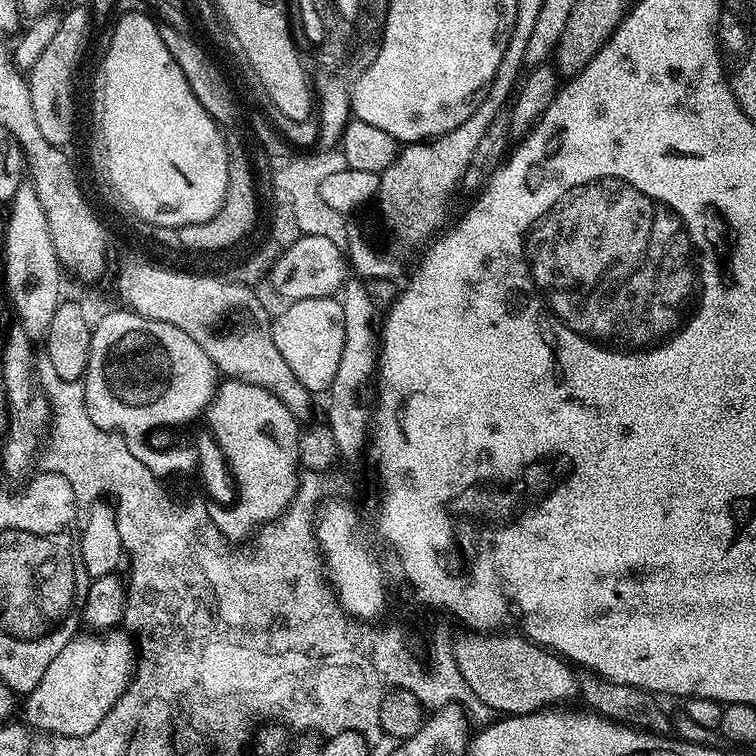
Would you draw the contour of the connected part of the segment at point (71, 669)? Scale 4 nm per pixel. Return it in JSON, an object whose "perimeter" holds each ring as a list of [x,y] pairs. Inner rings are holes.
{"perimeter":[[[109,630],[103,634],[87,635],[77,635],[66,646],[62,646],[58,658],[54,658],[46,674],[42,674],[42,682],[38,682],[38,686],[34,686],[34,690],[27,693],[25,700],[28,701],[24,704],[23,719],[28,727],[37,733],[49,732],[52,738],[90,734],[106,718],[106,714],[132,681],[134,644],[127,631]]]}

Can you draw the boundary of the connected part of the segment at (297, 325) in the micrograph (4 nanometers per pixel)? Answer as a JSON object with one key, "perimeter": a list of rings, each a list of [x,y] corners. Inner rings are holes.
{"perimeter":[[[336,296],[291,301],[280,313],[275,313],[272,321],[272,337],[274,346],[278,346],[282,358],[286,358],[290,370],[298,374],[298,382],[306,386],[309,394],[317,394],[316,392],[324,394],[329,391],[331,383],[334,382],[334,374],[338,371],[338,362],[342,359],[343,340],[346,338],[343,330],[343,306]]]}

